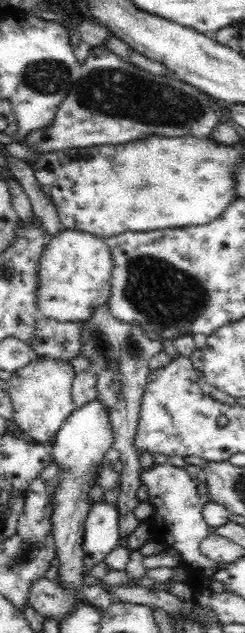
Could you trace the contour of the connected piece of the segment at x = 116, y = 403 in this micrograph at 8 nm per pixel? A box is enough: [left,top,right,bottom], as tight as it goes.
[79,303,163,537]

